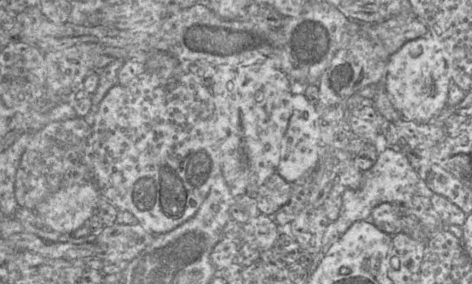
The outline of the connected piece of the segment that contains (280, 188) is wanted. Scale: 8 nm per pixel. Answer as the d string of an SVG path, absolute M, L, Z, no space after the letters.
M277 172L258 188L255 197L260 213L273 217L290 200L292 185Z

